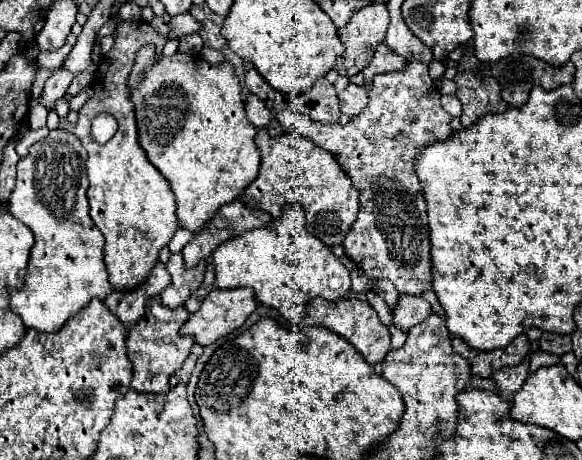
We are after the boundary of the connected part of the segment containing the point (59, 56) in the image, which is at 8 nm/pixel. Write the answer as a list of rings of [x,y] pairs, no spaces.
[[[67,43],[57,51],[40,52],[37,58],[37,66],[41,69],[57,69],[62,66],[71,49],[72,46]]]

